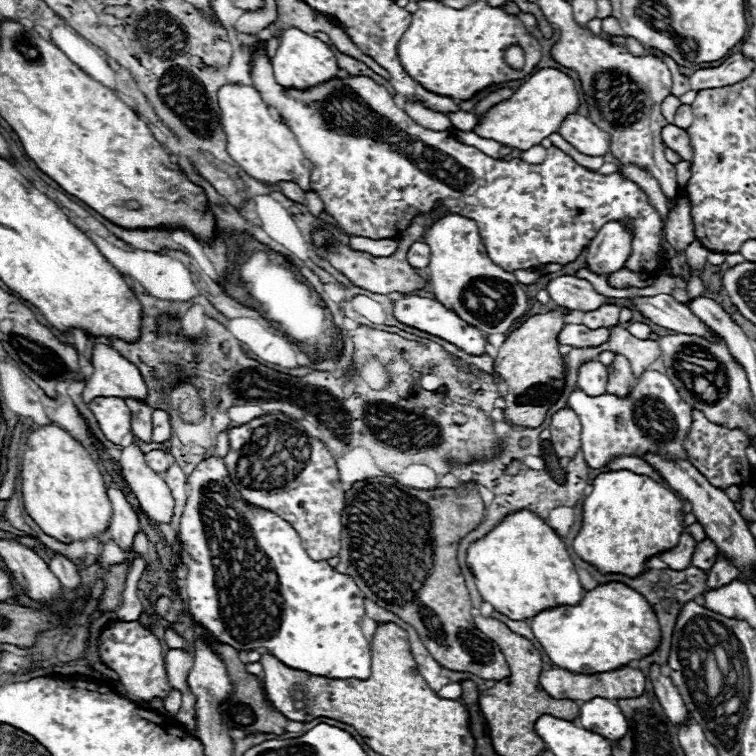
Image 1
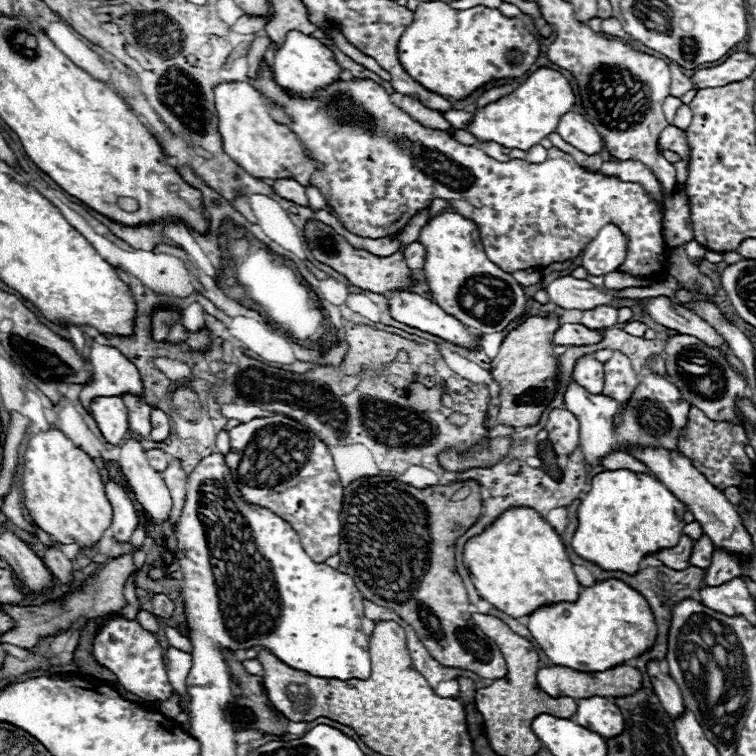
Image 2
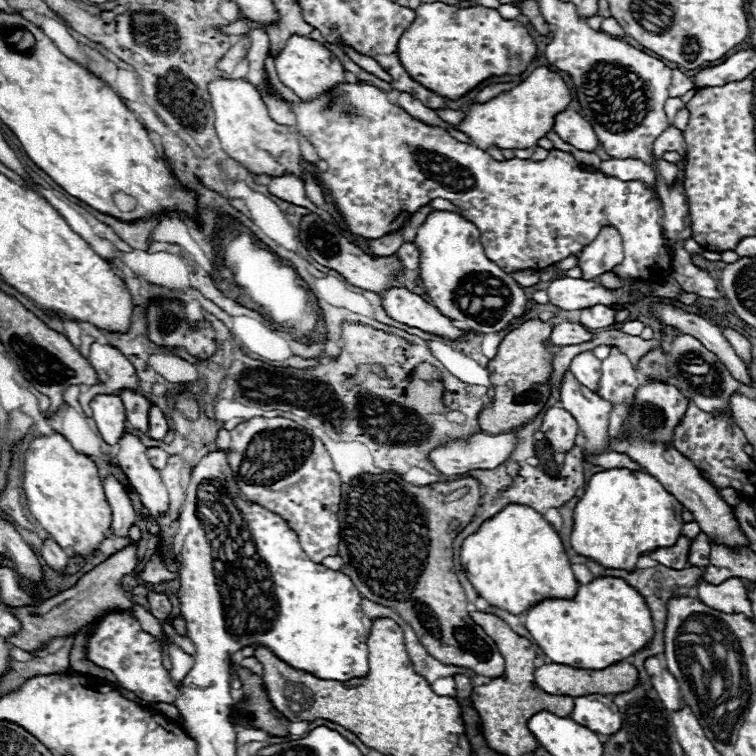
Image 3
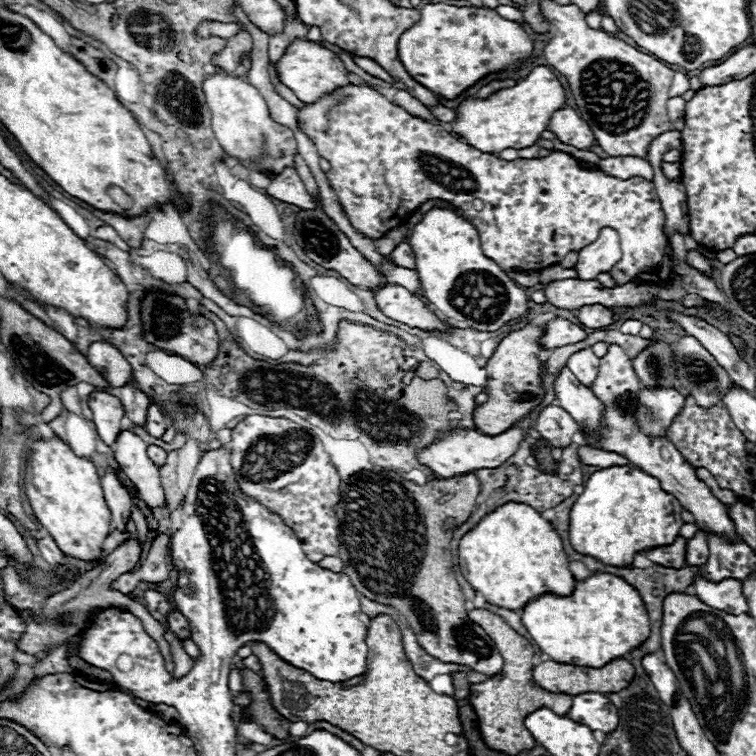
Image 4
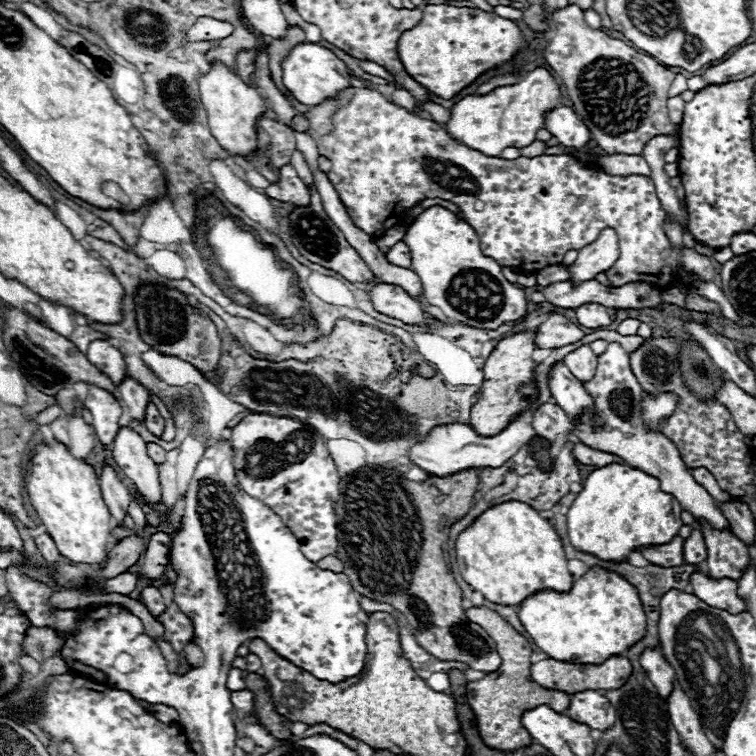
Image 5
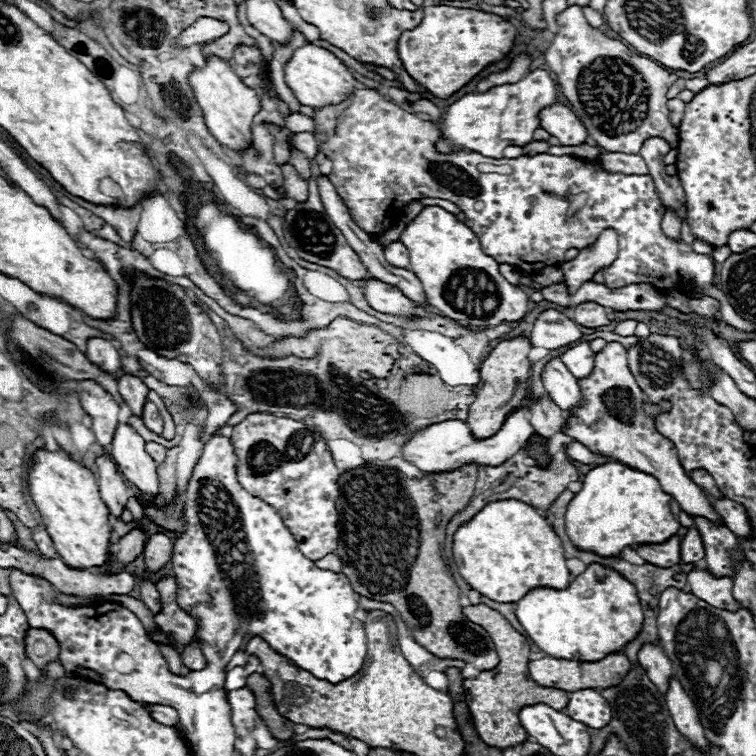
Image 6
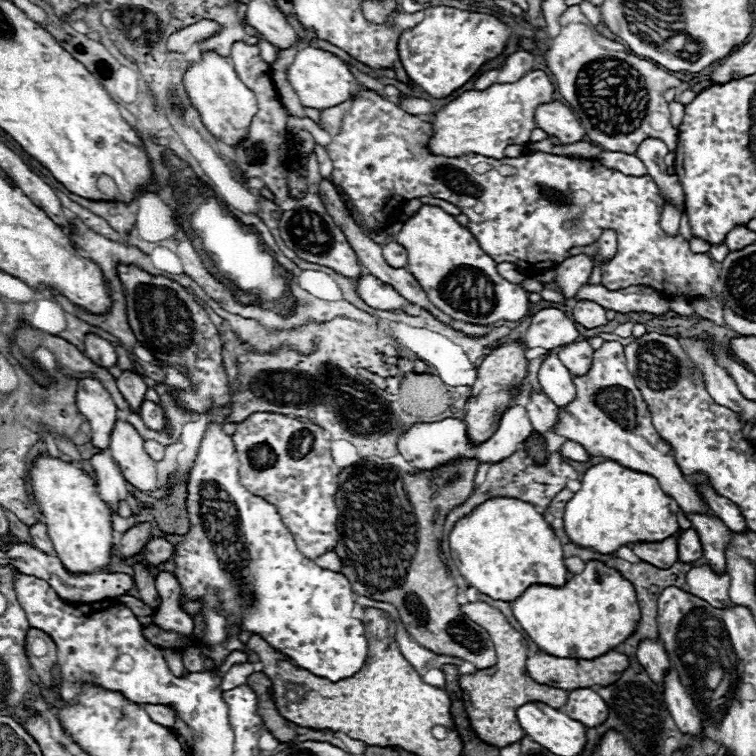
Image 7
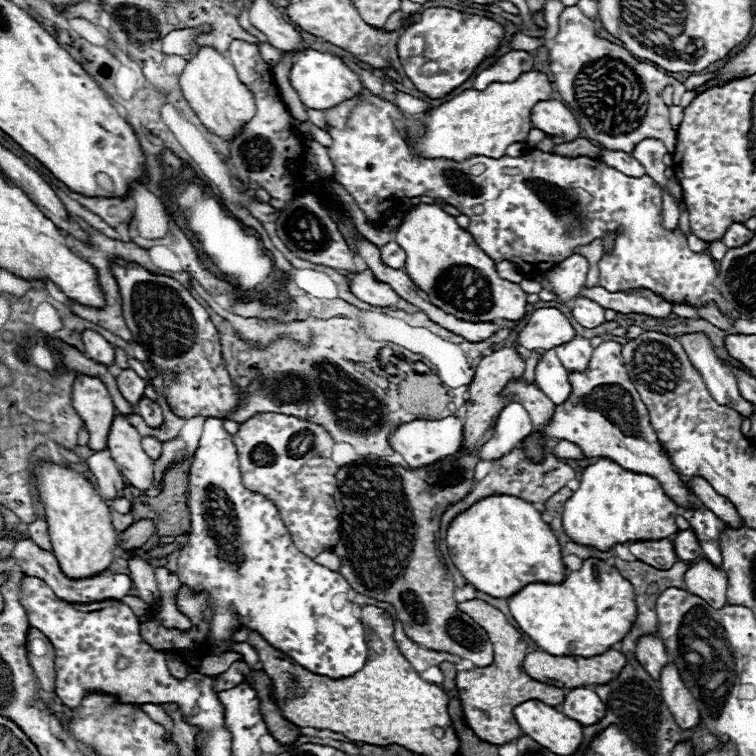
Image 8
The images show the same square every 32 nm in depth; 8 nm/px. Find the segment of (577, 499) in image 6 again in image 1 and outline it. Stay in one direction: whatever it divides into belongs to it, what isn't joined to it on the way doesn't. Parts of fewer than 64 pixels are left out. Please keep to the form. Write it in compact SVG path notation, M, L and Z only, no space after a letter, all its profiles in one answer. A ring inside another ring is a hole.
M612 470L592 480L592 492L582 504L582 528L574 538L574 552L600 572L640 574L646 558L670 550L684 532L684 506L674 492L644 474Z

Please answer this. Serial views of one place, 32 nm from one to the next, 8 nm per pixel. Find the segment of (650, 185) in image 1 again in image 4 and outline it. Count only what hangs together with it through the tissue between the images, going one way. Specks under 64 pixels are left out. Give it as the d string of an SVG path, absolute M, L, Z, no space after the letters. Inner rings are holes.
M608 156L608 158L600 158L598 168L604 174L618 176L618 178L640 176L640 178L652 180L650 164L644 158L636 158L636 156Z

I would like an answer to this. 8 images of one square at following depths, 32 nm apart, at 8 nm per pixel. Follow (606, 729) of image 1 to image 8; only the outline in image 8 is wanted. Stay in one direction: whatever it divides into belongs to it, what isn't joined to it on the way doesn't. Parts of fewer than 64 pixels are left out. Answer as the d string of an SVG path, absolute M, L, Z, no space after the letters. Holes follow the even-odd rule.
M572 688L566 692L560 712L568 714L568 718L576 718L584 726L590 726L604 716L604 704L594 690Z

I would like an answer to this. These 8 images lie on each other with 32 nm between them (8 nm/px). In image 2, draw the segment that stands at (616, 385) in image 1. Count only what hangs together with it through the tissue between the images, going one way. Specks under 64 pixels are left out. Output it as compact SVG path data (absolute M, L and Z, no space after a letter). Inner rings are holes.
M614 350L612 358L604 362L602 394L616 400L620 406L626 406L632 400L632 394L638 384L640 384L640 378L632 370L630 360L622 352Z

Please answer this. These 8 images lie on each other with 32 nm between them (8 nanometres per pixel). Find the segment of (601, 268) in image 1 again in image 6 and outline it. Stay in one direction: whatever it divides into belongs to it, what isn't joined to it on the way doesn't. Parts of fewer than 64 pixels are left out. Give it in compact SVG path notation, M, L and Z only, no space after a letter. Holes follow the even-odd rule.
M608 228L592 244L592 248L584 248L574 260L562 262L558 268L564 274L562 284L568 288L568 294L574 294L584 282L592 280L596 270L612 264L616 254L618 254L618 234L616 230Z

